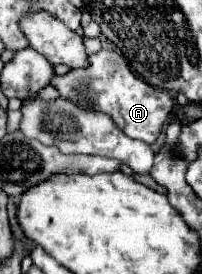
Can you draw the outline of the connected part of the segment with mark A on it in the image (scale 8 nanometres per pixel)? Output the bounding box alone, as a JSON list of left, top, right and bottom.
[50,49,172,145]

